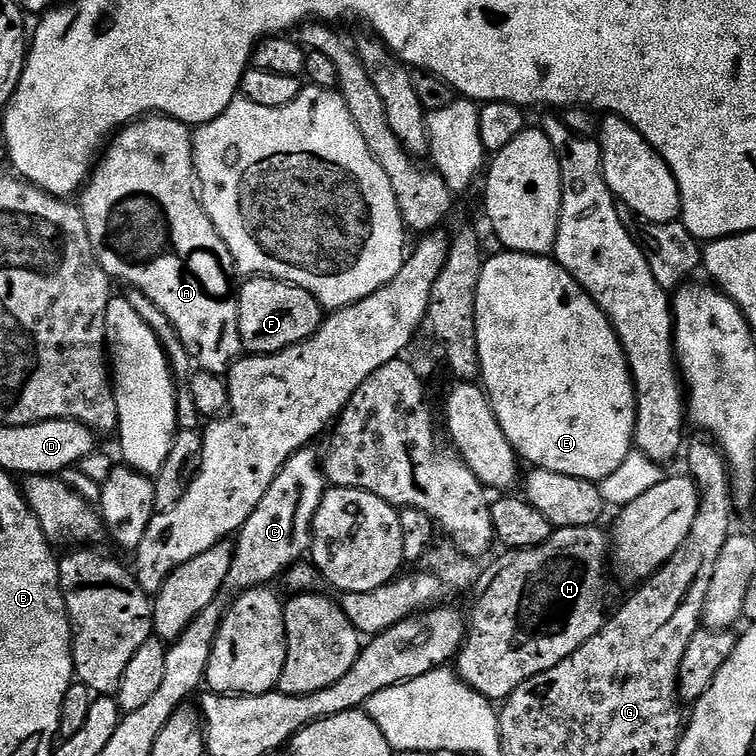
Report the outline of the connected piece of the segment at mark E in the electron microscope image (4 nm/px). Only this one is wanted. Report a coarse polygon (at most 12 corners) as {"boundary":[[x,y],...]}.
{"boundary":[[551,255],[488,256],[480,380],[525,465],[634,451],[606,314]]}

